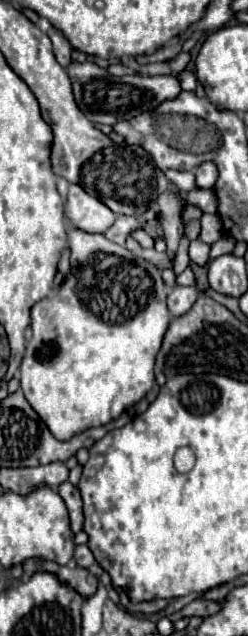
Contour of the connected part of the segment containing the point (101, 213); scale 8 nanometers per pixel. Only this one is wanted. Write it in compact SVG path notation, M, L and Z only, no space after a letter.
M69 185L65 215L71 227L81 229L85 233L105 233L117 217L97 197L87 195L81 185Z

